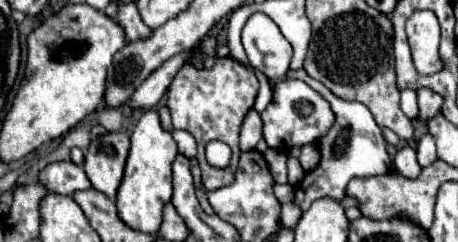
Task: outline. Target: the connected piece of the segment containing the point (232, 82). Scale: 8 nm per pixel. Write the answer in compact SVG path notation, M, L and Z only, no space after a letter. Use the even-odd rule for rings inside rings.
M191 53L191 57L185 61L185 65L179 69L175 79L171 81L171 85L167 89L165 105L171 111L173 127L189 131L195 137L197 149L199 149L197 161L201 165L203 185L207 191L213 191L213 189L221 189L221 187L227 187L233 183L233 173L237 171L237 163L239 163L239 155L241 155L239 129L241 129L241 123L243 123L247 111L255 103L255 97L259 91L259 81L249 67L241 65L233 57L215 59L211 69L195 67L193 57L195 55ZM213 139L225 141L233 149L231 163L225 169L217 169L217 167L209 165L205 159L205 145Z

